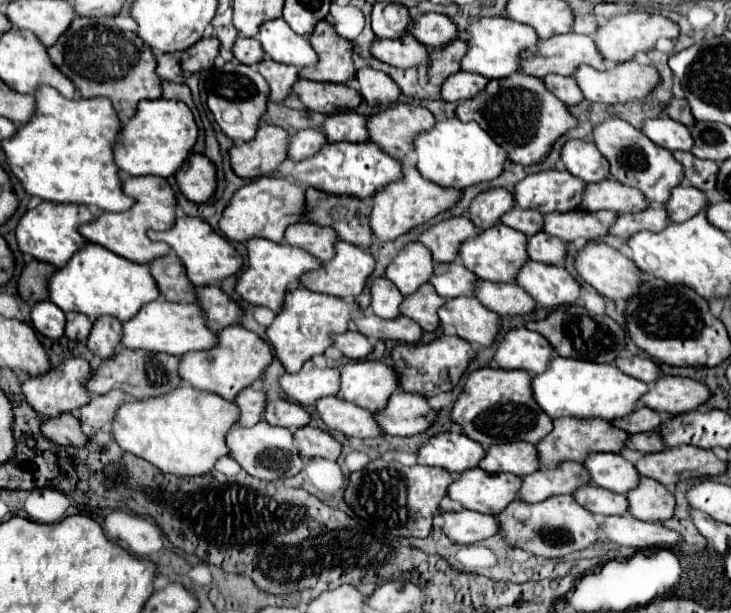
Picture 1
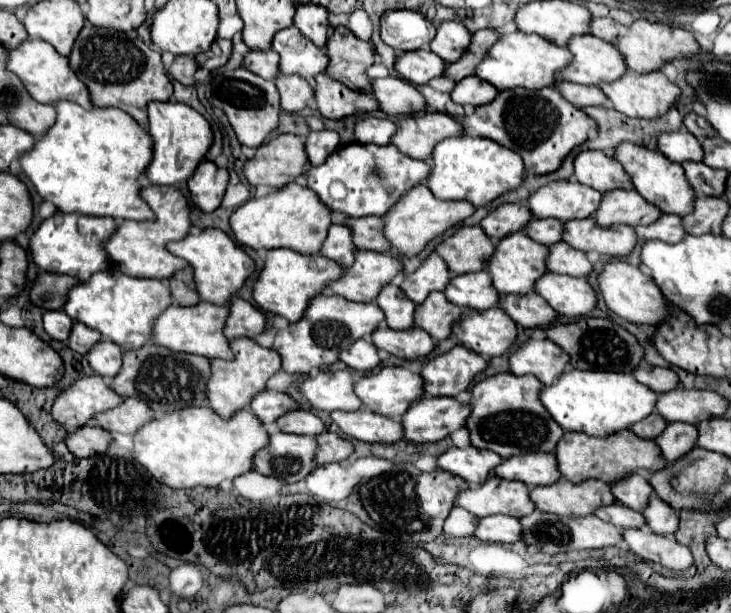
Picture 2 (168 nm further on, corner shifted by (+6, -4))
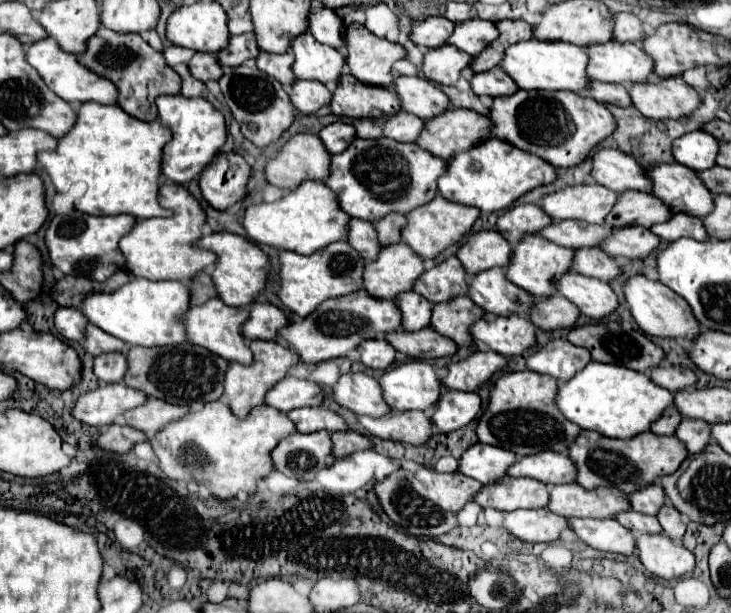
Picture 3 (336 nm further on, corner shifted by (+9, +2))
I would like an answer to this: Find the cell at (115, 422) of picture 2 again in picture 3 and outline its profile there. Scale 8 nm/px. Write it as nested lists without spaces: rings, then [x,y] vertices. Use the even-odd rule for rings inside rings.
[[[148,398],[148,402],[144,402],[144,406],[138,406],[136,410],[124,412],[122,422],[136,428],[136,430],[146,432],[146,434],[154,434],[164,424],[182,418],[186,412],[188,412],[186,406],[168,404],[158,398]]]

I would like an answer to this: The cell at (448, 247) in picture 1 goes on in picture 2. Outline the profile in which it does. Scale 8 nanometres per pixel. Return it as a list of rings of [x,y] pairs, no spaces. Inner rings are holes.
[[[463,226],[437,246],[437,254],[447,262],[451,274],[455,276],[485,270],[483,266],[493,250],[493,242],[479,226]]]

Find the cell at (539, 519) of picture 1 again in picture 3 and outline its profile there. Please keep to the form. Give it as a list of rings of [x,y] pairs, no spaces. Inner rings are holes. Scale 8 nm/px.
[[[568,518],[568,524],[572,532],[586,542],[588,546],[604,552],[616,552],[616,554],[632,554],[636,540],[632,532],[624,526],[620,526],[614,518],[598,520],[598,518]]]

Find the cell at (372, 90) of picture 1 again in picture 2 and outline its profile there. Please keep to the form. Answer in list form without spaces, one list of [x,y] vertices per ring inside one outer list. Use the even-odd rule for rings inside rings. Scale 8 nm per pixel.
[[[379,78],[373,80],[373,92],[377,102],[381,104],[381,110],[389,116],[399,114],[425,114],[427,102],[423,94],[407,80],[403,78]]]

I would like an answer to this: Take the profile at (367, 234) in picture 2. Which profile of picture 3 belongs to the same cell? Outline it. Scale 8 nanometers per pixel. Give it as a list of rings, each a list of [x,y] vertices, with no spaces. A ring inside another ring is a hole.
[[[386,214],[384,218],[374,222],[374,228],[378,232],[378,240],[382,246],[390,246],[400,242],[400,230],[406,224],[404,214]]]

